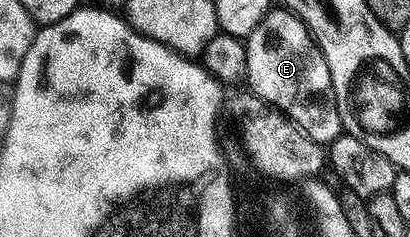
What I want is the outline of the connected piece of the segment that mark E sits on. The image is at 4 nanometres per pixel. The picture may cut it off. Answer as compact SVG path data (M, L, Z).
M262 26L245 41L245 83L250 84L249 91L253 95L285 114L301 132L308 134L308 138L328 146L336 137L343 135L340 114L330 90L328 66L324 62L322 51L310 35L310 29L297 27L278 28L274 36L270 36L266 26Z

